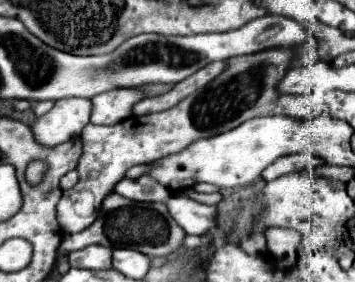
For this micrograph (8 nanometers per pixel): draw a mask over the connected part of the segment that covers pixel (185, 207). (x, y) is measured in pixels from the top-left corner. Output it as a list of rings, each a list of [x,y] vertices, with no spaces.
[[[172,195],[166,201],[168,213],[172,213],[172,219],[188,233],[188,235],[200,235],[206,233],[214,225],[216,207],[198,203],[186,195]]]

